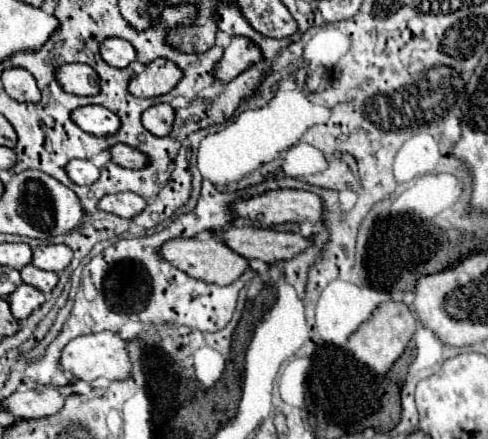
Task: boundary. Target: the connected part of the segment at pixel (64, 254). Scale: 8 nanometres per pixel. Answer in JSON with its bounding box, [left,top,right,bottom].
[32,245,72,273]

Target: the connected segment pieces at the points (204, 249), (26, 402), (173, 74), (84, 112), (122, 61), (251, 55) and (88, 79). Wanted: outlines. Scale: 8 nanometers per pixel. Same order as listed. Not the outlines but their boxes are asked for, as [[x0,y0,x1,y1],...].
[[160,237,248,285],[4,385,66,417],[128,59,184,97],[72,105,122,137],[100,37,136,69],[216,37,262,83],[56,63,100,95]]

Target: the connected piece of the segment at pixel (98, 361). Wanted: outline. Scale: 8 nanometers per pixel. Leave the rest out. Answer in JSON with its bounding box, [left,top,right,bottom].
[60,331,132,381]

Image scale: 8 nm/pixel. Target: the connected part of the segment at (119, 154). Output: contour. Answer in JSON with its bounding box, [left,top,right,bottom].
[110,143,148,169]

